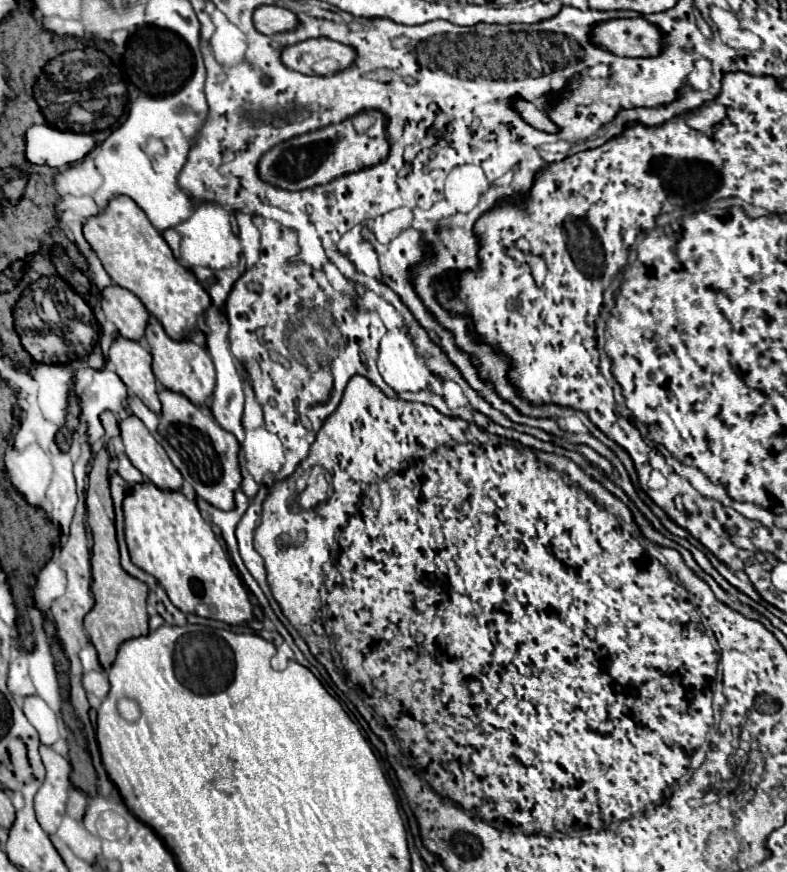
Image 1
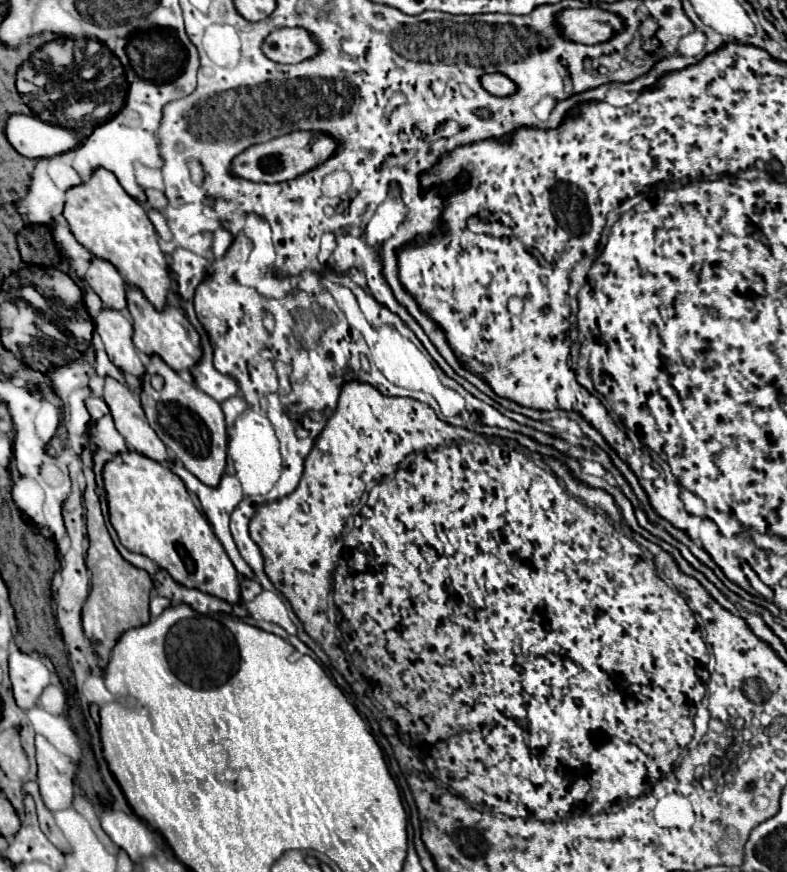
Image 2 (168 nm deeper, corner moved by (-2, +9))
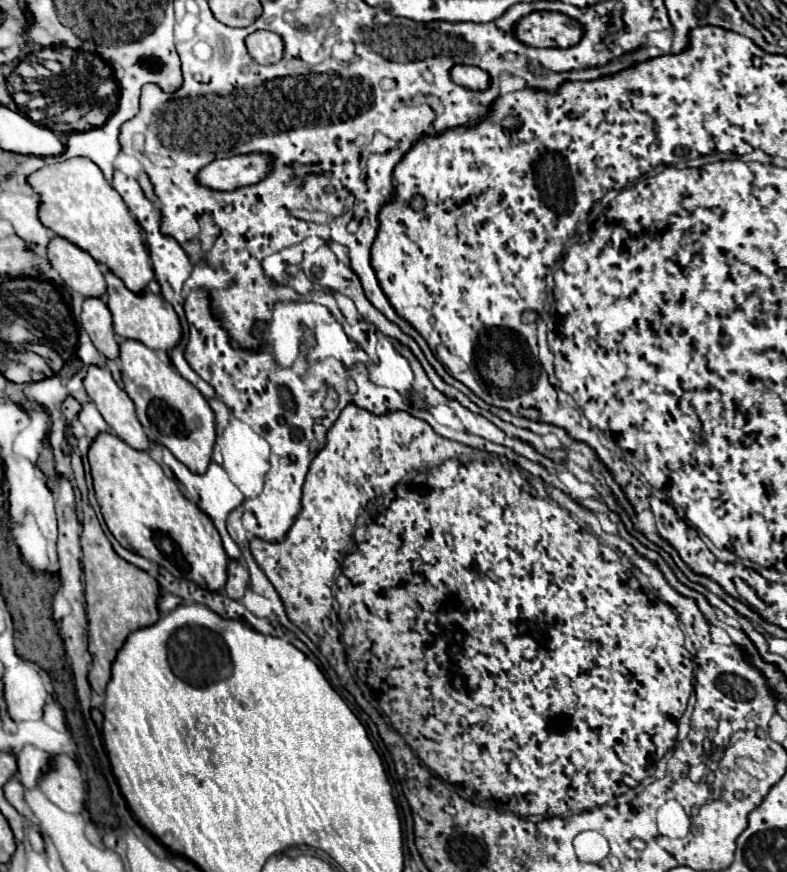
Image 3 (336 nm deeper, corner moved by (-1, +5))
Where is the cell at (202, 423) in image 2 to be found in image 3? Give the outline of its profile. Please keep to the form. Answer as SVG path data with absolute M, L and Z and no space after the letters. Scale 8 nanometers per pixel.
M137 340L119 342L119 362L123 388L133 400L137 418L149 440L167 446L191 472L203 474L211 462L215 444L215 416L205 396L177 370L165 364L151 348Z

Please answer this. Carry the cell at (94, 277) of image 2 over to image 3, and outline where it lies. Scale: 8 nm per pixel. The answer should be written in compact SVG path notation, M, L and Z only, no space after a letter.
M55 236L47 246L47 258L51 268L59 272L61 280L69 288L81 292L83 296L99 298L105 294L107 286L101 266L79 246L61 236Z

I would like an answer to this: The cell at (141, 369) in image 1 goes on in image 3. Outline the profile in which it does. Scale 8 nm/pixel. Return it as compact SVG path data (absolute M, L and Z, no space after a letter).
M85 298L81 308L83 310L79 316L79 324L89 334L95 348L105 358L117 358L119 356L119 344L115 340L111 312L109 312L107 304L101 298Z

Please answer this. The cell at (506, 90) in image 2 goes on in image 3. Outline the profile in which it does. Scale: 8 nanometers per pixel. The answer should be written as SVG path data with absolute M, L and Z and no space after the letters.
M455 64L453 72L449 72L455 84L461 84L469 90L485 90L489 86L489 74L477 66L463 66Z

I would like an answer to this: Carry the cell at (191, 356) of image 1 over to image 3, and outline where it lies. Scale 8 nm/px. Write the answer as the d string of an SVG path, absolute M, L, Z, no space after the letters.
M103 266L103 276L107 282L107 308L113 316L113 330L121 340L139 340L143 342L147 348L153 350L165 350L169 352L179 340L181 340L181 324L177 314L173 312L173 306L163 300L163 296L153 294L153 292L131 292L113 272L109 272Z

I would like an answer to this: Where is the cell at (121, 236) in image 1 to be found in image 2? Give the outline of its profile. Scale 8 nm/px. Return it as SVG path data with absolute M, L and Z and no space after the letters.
M100 168L88 182L70 188L66 192L64 218L82 246L86 246L96 258L116 266L126 282L136 286L154 304L154 308L166 308L168 294L174 292L174 280L168 258L160 250L158 232L152 226L146 210L126 194L112 172Z

